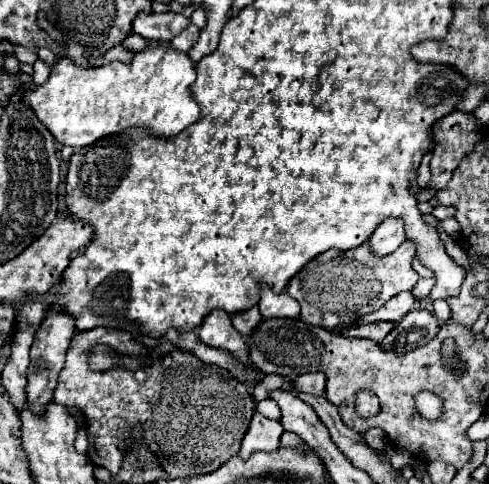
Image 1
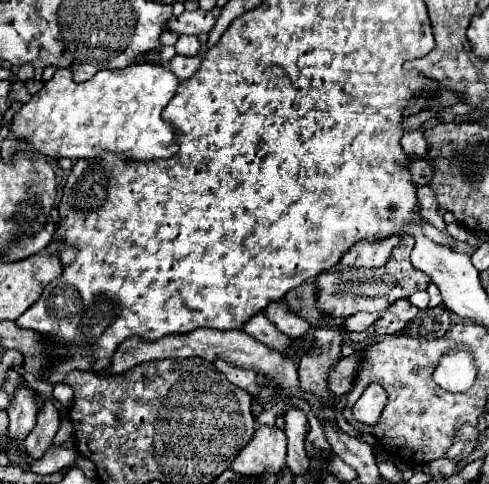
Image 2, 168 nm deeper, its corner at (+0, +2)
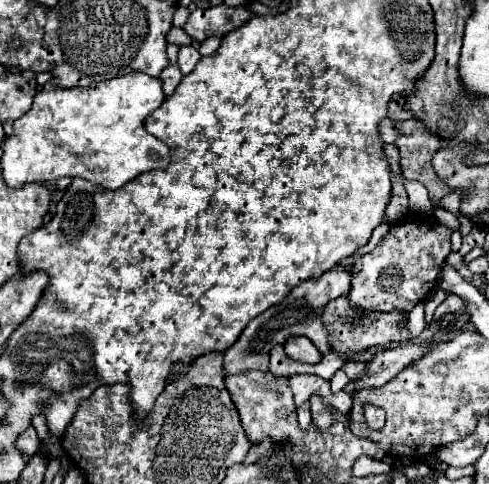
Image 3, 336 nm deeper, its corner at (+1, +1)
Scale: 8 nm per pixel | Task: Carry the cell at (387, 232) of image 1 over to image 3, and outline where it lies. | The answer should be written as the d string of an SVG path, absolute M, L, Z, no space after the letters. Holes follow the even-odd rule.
M334 267L330 271L326 271L320 279L316 281L304 281L302 285L294 287L290 291L290 295L270 307L266 313L254 317L250 321L250 325L242 331L242 335L238 337L238 341L224 351L224 375L238 375L244 371L268 371L268 355L270 349L276 345L284 345L286 339L292 339L296 335L306 335L308 339L314 341L314 345L320 349L320 353L326 353L330 349L328 343L328 333L322 325L322 311L326 307L328 301L344 295L350 291L350 281L352 281L352 273L346 273L344 267Z

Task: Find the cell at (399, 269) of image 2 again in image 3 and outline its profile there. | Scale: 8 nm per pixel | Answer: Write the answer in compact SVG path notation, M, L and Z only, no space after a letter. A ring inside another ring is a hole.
M436 222L394 223L376 249L358 259L358 275L354 275L354 289L348 295L350 303L366 311L400 309L402 313L410 313L416 303L422 303L438 287L440 267L450 253L452 229Z

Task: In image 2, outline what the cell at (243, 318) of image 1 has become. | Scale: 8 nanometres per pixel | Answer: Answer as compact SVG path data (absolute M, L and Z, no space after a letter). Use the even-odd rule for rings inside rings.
M263 312L255 314L249 322L243 324L243 332L249 334L251 338L259 340L261 344L277 350L277 352L283 352L285 346L289 346L289 340L265 318Z

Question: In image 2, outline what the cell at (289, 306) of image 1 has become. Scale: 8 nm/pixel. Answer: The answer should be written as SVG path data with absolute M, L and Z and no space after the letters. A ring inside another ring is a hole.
M283 300L269 302L269 306L263 312L269 318L269 322L275 324L277 330L281 330L283 334L287 334L291 338L301 338L309 330L309 322L301 320L301 316L297 316L295 312L291 312L289 306Z

